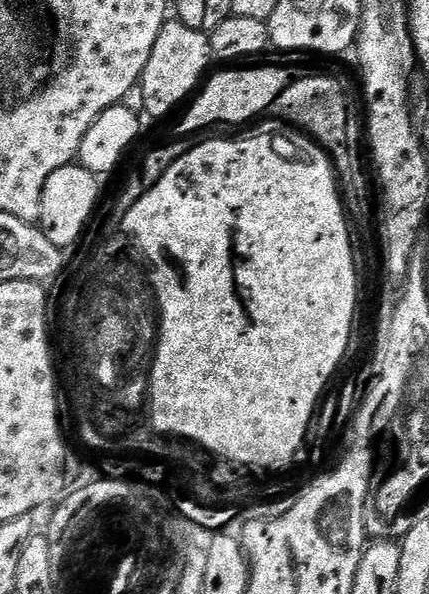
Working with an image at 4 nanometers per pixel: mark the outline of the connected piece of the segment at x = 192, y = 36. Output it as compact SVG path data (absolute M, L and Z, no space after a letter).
M169 20L164 24L157 36L157 44L153 44L153 52L149 52L149 64L145 64L145 72L140 78L137 87L138 93L143 93L144 108L153 117L163 118L170 110L177 109L179 105L182 107L200 89L201 83L208 73L207 65L212 65L212 62L211 39L204 31L189 28L178 20Z

